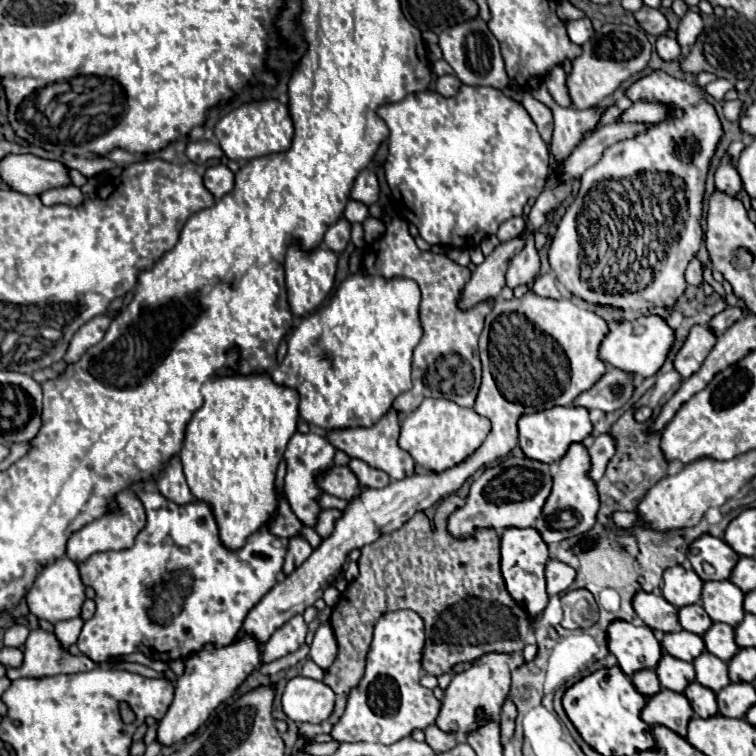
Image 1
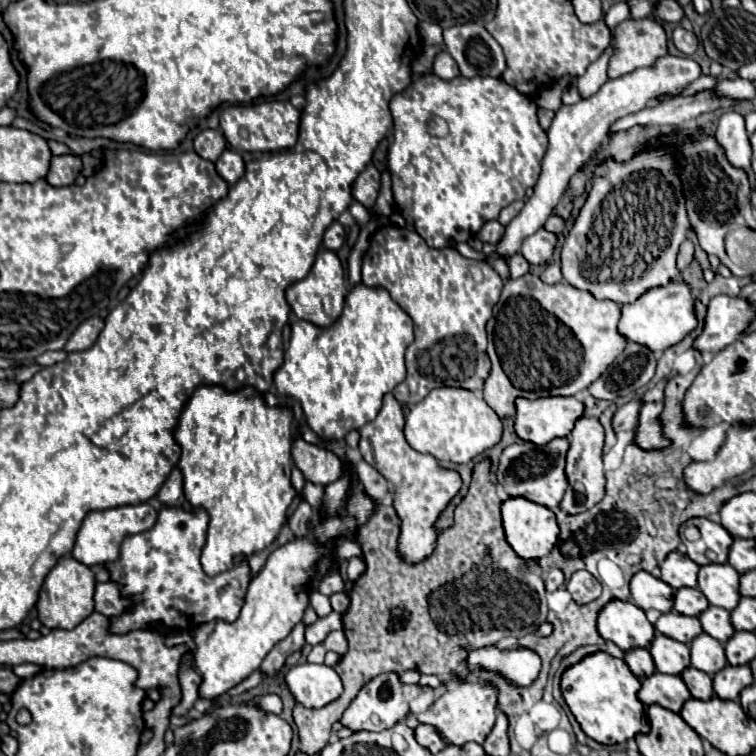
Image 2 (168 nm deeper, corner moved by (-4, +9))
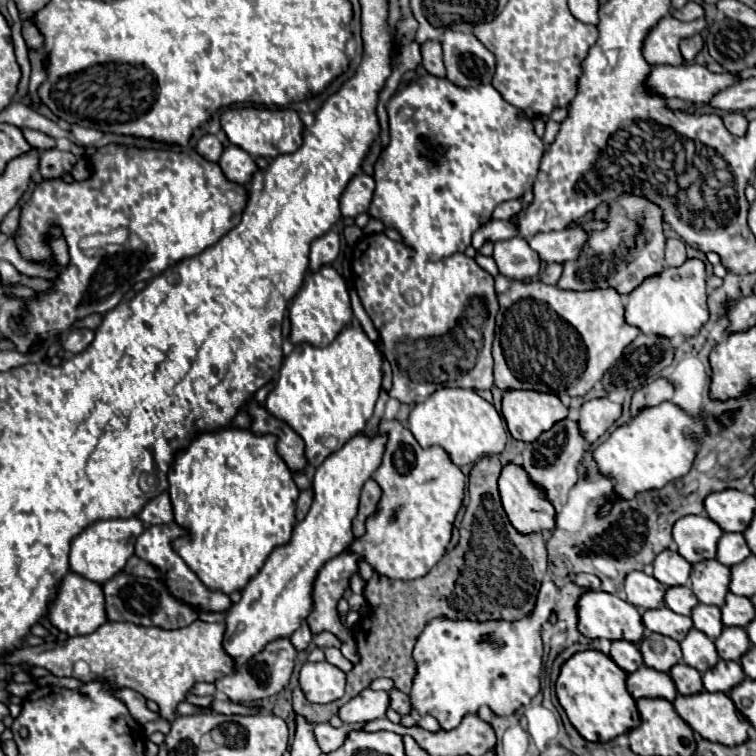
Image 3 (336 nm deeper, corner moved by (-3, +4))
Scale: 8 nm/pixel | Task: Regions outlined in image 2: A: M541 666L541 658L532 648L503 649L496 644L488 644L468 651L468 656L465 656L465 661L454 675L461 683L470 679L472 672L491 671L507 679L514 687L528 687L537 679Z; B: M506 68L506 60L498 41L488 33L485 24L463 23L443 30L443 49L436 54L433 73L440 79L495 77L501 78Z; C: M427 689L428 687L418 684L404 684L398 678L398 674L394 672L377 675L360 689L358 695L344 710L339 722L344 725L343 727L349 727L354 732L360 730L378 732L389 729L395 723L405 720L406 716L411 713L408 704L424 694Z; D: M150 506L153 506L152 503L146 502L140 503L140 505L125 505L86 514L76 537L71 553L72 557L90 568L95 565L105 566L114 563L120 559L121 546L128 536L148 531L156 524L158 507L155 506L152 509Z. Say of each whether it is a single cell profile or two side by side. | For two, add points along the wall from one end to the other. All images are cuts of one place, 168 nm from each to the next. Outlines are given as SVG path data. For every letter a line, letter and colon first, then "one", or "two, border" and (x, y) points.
A: one
B: two, border (443, 49), (456, 63), (460, 75)
C: one
D: one

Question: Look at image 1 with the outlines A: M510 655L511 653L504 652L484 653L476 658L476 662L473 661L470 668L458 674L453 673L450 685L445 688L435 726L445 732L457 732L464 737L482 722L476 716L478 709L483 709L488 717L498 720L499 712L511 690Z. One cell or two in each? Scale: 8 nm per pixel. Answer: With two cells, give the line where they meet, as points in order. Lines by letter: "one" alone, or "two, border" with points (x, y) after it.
A: one

